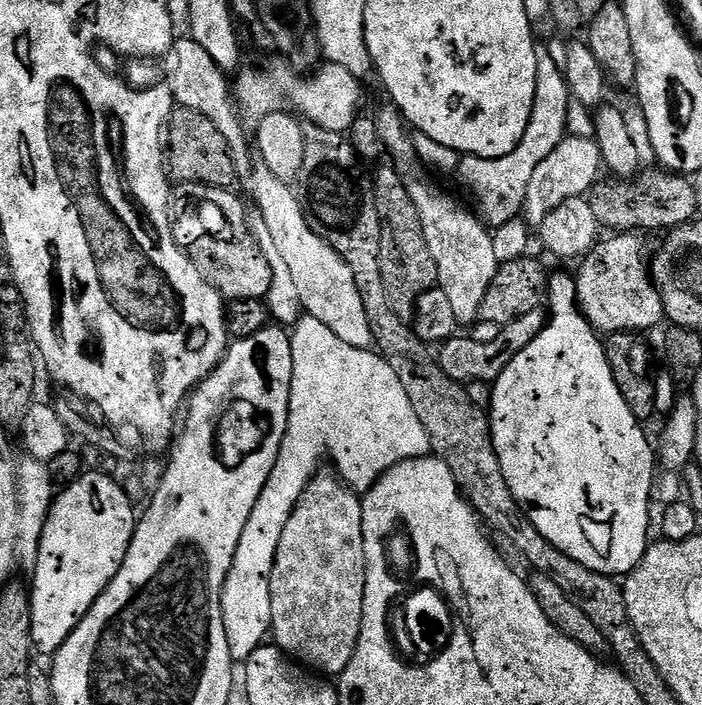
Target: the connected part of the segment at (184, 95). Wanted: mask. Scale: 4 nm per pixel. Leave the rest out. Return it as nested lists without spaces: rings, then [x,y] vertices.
[[[191,38],[175,41],[175,56],[176,69],[172,72],[170,87],[177,105],[182,108],[193,108],[195,112],[210,118],[210,122],[214,122],[214,126],[222,130],[226,142],[232,147],[232,156],[236,159],[237,169],[244,170],[244,167],[247,169],[250,140],[249,137],[248,140],[244,137],[244,124],[236,117],[236,108],[232,105],[231,94],[228,93],[229,77],[216,65],[214,58],[210,58],[210,54],[206,54],[206,50],[202,50],[202,46],[198,46],[198,42],[194,42]]]

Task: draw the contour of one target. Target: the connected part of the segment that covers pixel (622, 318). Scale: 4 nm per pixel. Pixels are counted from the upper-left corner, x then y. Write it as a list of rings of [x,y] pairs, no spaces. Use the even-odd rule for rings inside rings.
[[[619,233],[608,240],[601,239],[592,251],[581,259],[574,283],[576,301],[586,319],[597,332],[609,336],[618,332],[640,332],[642,328],[656,328],[665,323],[664,297],[651,271],[649,261],[644,260],[644,242],[637,233]]]

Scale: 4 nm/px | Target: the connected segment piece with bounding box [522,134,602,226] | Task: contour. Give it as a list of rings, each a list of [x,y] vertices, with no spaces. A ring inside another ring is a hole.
[[[565,135],[561,144],[544,162],[540,162],[537,170],[534,171],[529,188],[526,190],[523,217],[529,225],[544,224],[548,215],[554,210],[558,210],[558,206],[562,206],[562,202],[575,200],[591,193],[597,183],[596,175],[599,172],[602,172],[602,161],[600,148],[596,145],[595,139],[590,136]]]

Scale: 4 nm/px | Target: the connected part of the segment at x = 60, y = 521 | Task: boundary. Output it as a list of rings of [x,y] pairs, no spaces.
[[[97,472],[83,474],[64,493],[57,495],[42,530],[38,554],[34,561],[36,573],[30,583],[30,622],[32,623],[32,642],[37,653],[45,658],[56,655],[56,651],[74,634],[74,630],[86,618],[86,614],[98,602],[106,586],[118,574],[126,554],[130,550],[132,535],[136,529],[138,512],[132,509],[132,500],[123,492],[117,481]]]

